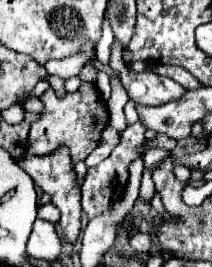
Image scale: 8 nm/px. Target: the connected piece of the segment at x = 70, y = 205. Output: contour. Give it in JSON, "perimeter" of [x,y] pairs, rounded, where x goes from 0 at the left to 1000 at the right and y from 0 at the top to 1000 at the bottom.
{"perimeter":[[[283,543],[283,558],[264,558],[236,581],[208,581],[208,588],[113,581],[113,588],[85,596],[85,618],[160,670],[170,693],[198,700],[208,723],[226,723],[245,738],[245,760],[292,798],[292,813],[274,828],[274,843],[292,858],[292,880],[349,910],[358,888],[368,888],[368,865],[377,865],[377,693],[368,693],[368,655],[358,655],[358,633],[340,618],[321,551]]]}

